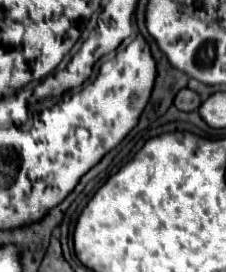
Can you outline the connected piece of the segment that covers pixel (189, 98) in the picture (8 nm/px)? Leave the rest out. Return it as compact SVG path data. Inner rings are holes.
M182 88L178 94L176 94L176 100L174 100L174 106L178 110L184 110L184 112L192 112L192 110L198 110L202 104L200 96L190 90L190 88Z

